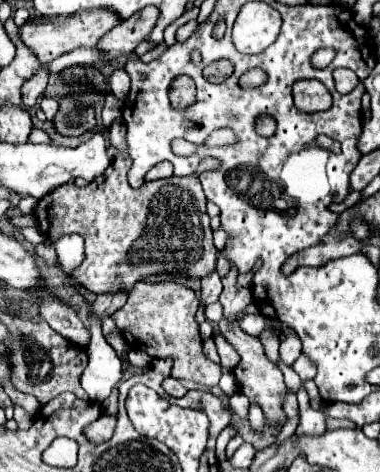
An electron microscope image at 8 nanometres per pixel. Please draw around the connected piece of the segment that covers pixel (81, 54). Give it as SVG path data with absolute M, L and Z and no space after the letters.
M75 49L71 53L65 53L61 57L57 57L55 61L51 61L47 65L47 69L51 73L57 73L57 71L63 71L71 65L91 65L93 61L99 61L99 51L93 51L93 49Z

